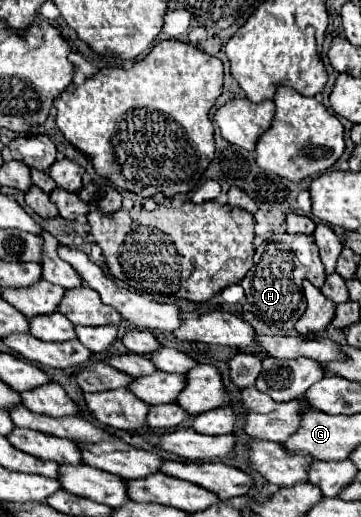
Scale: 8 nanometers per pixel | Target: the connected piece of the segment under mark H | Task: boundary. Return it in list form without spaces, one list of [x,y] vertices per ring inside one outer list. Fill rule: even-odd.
[[[319,224],[313,236],[277,234],[275,240],[269,240],[257,246],[253,256],[253,268],[249,270],[247,278],[241,282],[245,290],[247,310],[251,314],[247,322],[253,326],[253,330],[257,334],[283,334],[283,336],[295,334],[295,322],[305,312],[303,280],[309,280],[315,288],[321,288],[325,282],[325,276],[335,272],[335,264],[341,250],[343,250],[343,244],[335,236],[335,232],[325,224]],[[321,262],[325,264],[325,270]]]

